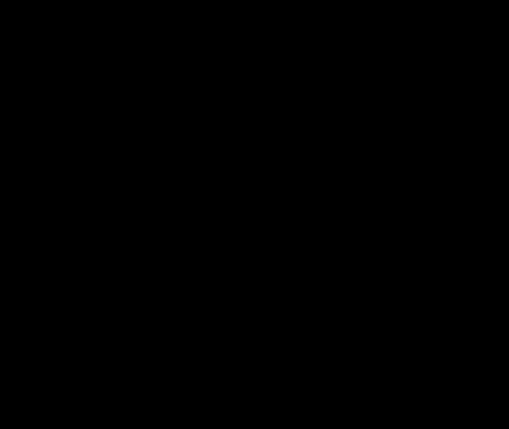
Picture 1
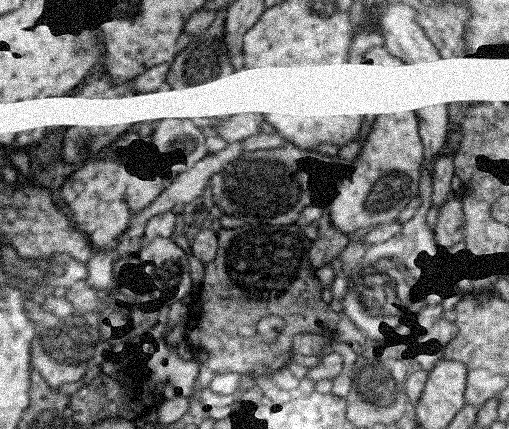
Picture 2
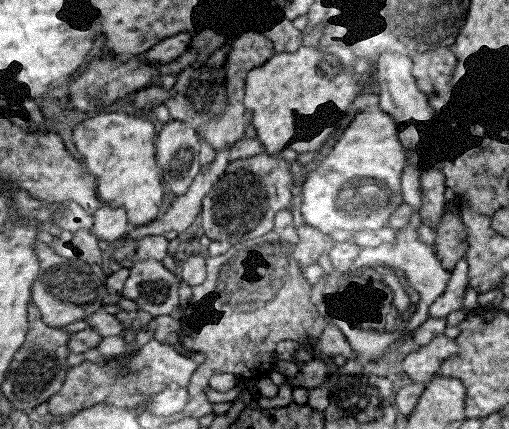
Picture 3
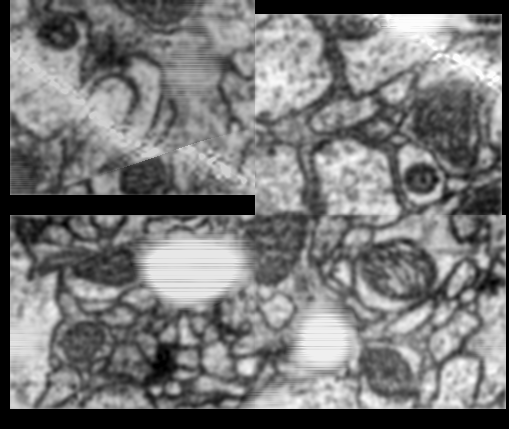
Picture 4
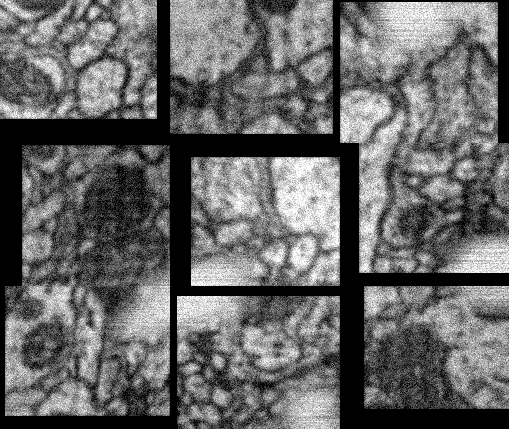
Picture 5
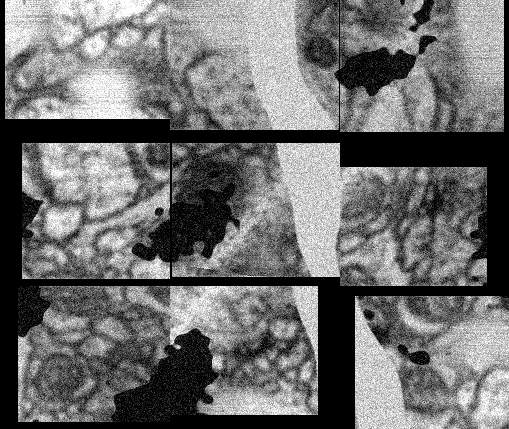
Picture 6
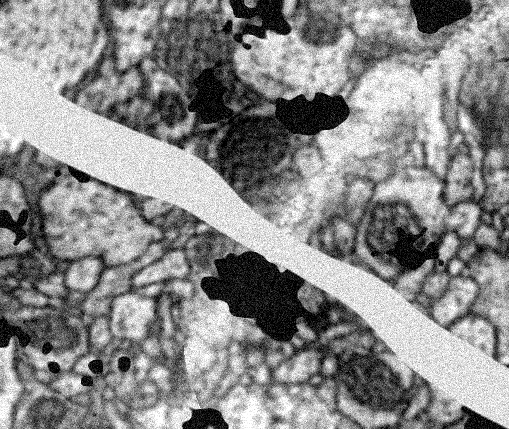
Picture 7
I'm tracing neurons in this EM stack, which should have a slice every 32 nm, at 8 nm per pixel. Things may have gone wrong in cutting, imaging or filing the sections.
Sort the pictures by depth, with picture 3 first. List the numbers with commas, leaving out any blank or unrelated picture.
3, 2, 6, 4, 7, 5

